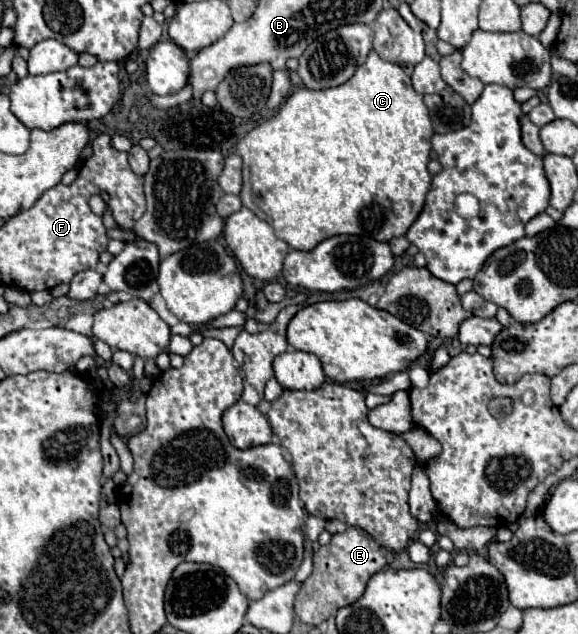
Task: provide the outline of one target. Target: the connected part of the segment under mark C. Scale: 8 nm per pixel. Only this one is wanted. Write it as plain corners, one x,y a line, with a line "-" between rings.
375,51
369,53
367,61
357,67
355,75
339,85
339,87
331,87
331,89
307,89
301,87
297,91
293,91
283,105
279,107
279,111
267,119
265,123
257,125
255,129
251,129
239,143
235,153
241,155
242,179
243,185
240,193
242,205
249,208
259,218
265,219
271,223
271,227
275,229
275,235
279,239
283,239
285,243
289,243
289,247
297,249
297,251
313,251
315,245
319,245
323,239
329,239
333,235
371,235
377,241
391,241
393,237
401,237
407,233
407,229
411,227
411,223
417,219
417,215
423,209
423,201
425,201
425,193
429,191
431,185
431,175
427,171
427,163
429,163
429,151
431,151
431,143
429,139
433,137
433,125
431,125
431,117
425,103
423,95
413,91
411,79
403,73
403,69
397,63
389,63
383,61

